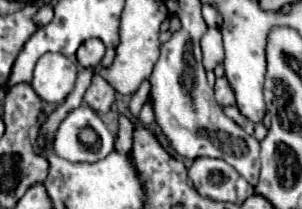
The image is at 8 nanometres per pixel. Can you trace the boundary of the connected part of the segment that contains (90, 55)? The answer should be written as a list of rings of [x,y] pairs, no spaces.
[[[88,39],[78,49],[78,63],[82,67],[96,67],[104,57],[104,43],[100,39]]]

